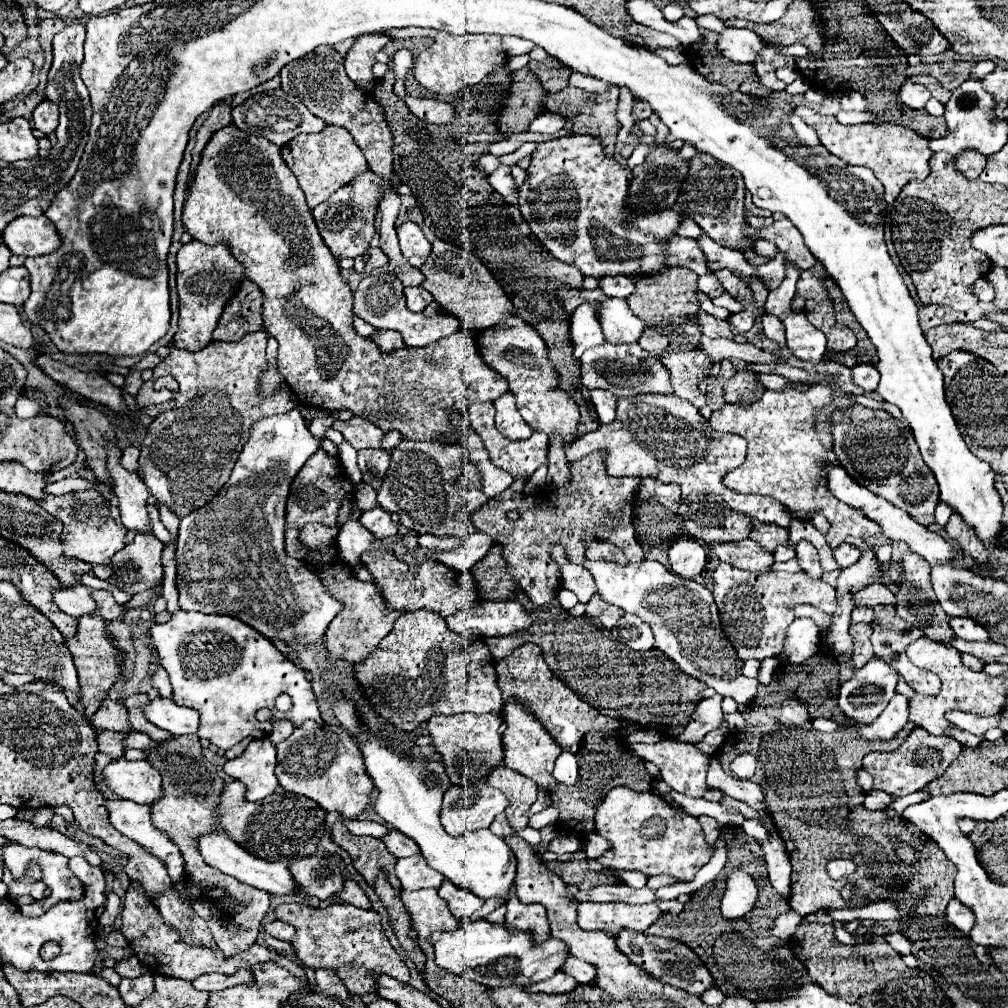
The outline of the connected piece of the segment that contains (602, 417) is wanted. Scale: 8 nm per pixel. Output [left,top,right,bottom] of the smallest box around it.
[590,390,616,424]

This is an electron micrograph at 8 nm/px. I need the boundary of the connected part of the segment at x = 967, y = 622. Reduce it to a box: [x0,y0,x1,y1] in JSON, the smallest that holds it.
[950,618,988,642]

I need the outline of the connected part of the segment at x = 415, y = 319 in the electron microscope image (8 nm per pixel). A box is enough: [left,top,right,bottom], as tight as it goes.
[354,274,460,346]

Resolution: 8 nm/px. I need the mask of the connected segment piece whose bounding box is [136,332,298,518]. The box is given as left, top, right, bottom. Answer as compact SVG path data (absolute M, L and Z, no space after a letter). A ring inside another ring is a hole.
M252 332L246 334L238 342L212 342L210 346L198 350L198 352L188 352L188 350L178 350L176 346L170 346L170 354L166 356L164 362L160 362L154 368L152 380L144 382L140 386L140 392L136 396L136 402L148 402L148 398L166 398L166 400L176 400L176 410L162 412L158 418L154 418L152 426L148 428L148 434L142 444L142 454L140 454L140 470L142 470L142 480L150 490L150 496L154 496L154 506L168 506L176 516L186 516L204 504L208 504L220 488L226 484L240 452L242 446L248 440L250 426L266 416L272 414L282 414L298 406L298 400L290 392L288 386L282 386L282 390L270 398L262 398L258 394L258 380L260 374L266 368L266 332ZM170 374L178 382L178 392L156 392L154 380L158 376Z

